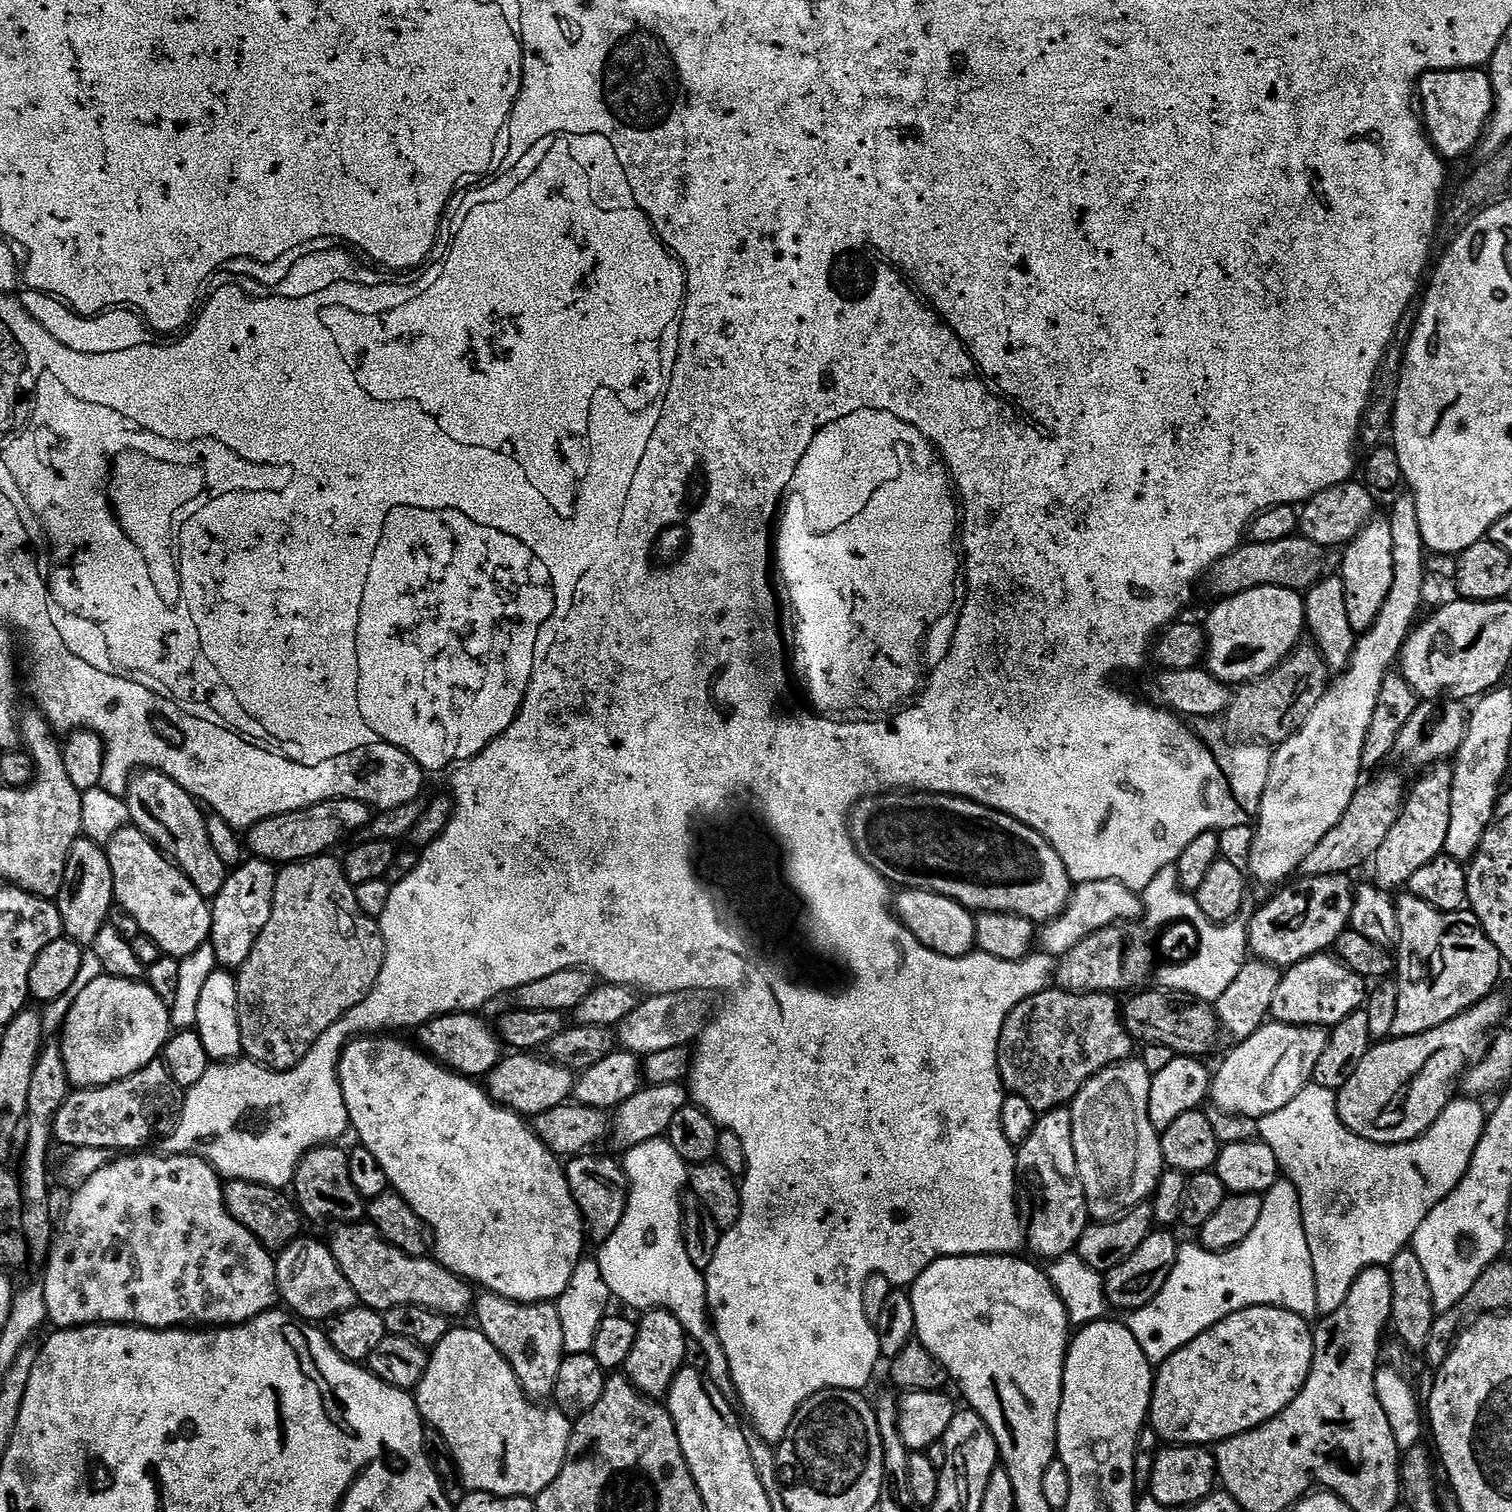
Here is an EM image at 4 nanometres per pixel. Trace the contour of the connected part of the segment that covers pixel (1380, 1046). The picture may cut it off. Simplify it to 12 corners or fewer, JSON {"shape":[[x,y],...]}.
{"shape":[[1507,998],[1373,1043],[1338,1089],[1375,1144],[1422,1136]]}

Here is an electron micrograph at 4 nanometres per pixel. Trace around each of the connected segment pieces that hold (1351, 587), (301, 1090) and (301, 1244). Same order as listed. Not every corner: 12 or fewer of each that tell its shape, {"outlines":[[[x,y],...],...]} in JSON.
{"outlines":[[[1372,519],[1343,552],[1352,629],[1378,618],[1394,583],[1394,534]],[[330,1025],[293,1068],[213,1063],[167,1137],[287,1189],[350,1123]],[[297,1238],[276,1286],[295,1315],[321,1322],[357,1303],[333,1256]]]}

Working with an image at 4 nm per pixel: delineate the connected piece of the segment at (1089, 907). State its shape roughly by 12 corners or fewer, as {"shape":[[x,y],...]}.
{"shape":[[1117,880],[1076,884],[1038,944],[1062,957],[1111,924],[1141,915],[1137,892]]}

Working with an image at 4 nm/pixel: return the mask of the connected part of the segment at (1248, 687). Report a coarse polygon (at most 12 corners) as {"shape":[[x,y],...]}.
{"shape":[[1301,643],[1241,684],[1226,713],[1245,737],[1289,740],[1330,683],[1324,653]]}

